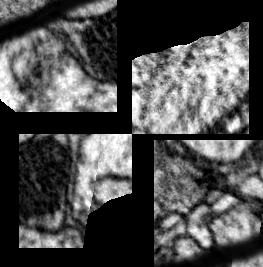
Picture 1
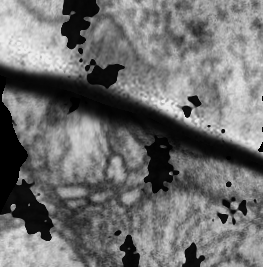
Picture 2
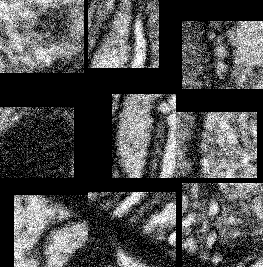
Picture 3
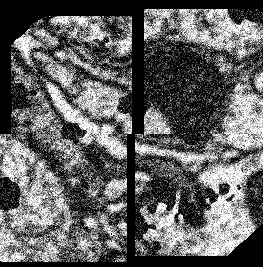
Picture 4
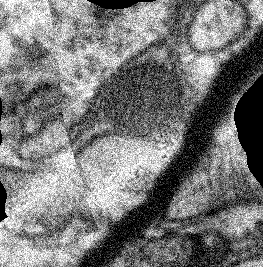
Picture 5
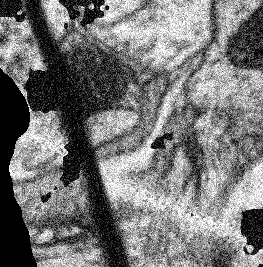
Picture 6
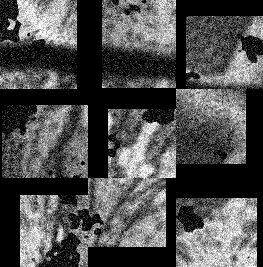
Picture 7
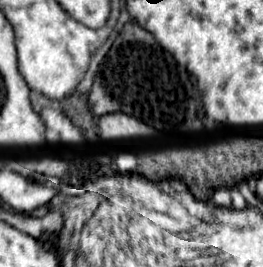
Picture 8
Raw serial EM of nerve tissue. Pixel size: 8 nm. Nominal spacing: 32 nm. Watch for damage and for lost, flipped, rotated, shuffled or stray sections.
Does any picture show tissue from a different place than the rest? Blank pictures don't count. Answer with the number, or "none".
none

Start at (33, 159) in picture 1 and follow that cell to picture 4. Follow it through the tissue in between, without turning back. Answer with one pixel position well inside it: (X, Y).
(187, 83)

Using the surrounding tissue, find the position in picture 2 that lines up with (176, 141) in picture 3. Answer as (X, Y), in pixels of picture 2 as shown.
(196, 163)

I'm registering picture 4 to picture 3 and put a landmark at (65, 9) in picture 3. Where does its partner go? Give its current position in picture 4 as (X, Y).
(100, 22)

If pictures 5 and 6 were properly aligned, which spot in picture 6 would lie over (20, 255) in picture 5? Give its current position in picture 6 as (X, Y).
(57, 264)

